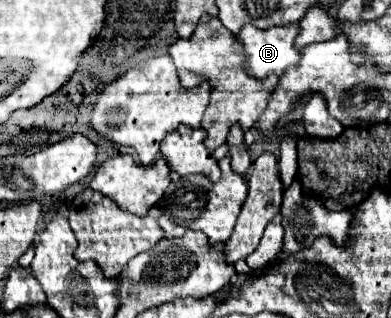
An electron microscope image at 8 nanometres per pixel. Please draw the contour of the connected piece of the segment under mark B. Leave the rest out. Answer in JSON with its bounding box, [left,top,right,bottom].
[236,22,302,78]

